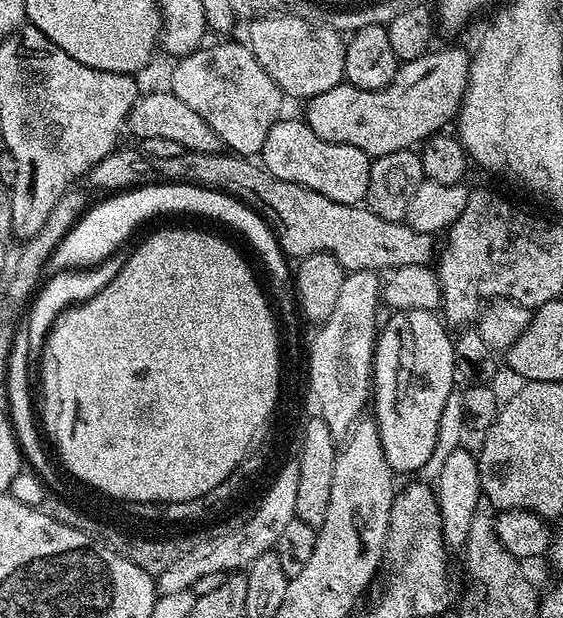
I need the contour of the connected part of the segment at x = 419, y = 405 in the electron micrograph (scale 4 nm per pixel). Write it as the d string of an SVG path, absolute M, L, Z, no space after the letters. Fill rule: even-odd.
M403 310L392 315L393 319L389 323L380 327L377 344L373 348L373 385L371 387L371 414L377 424L379 432L379 440L383 444L383 456L387 460L387 464L392 468L394 475L401 474L416 475L424 468L425 463L431 457L431 452L435 450L436 436L439 429L439 416L442 415L443 406L447 403L447 398L455 389L455 375L457 374L457 357L454 354L454 339L449 336L446 323L432 310Z

